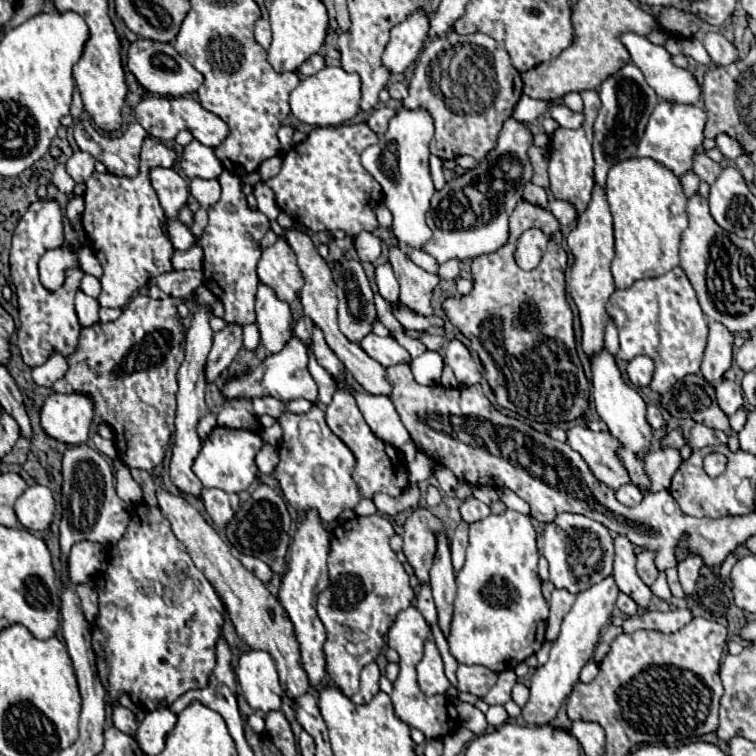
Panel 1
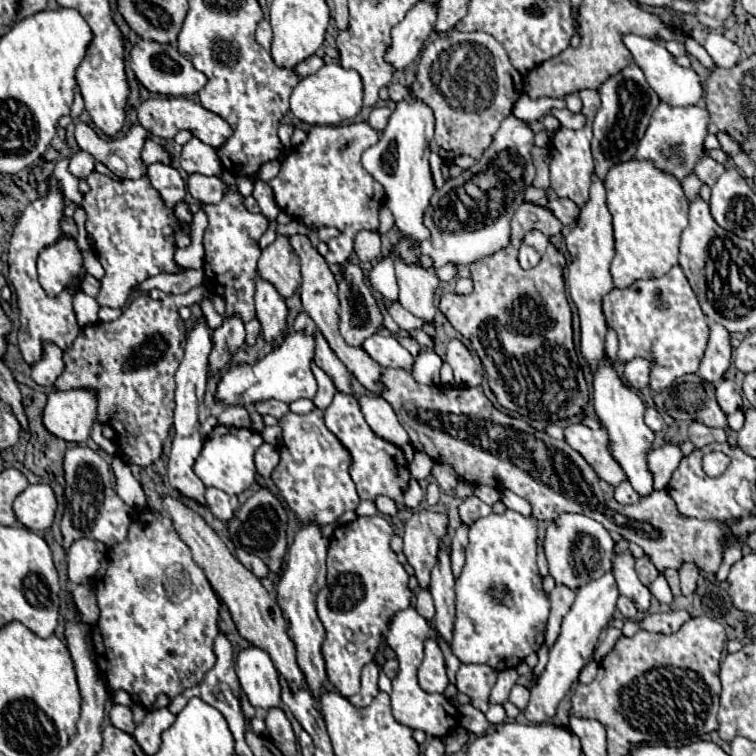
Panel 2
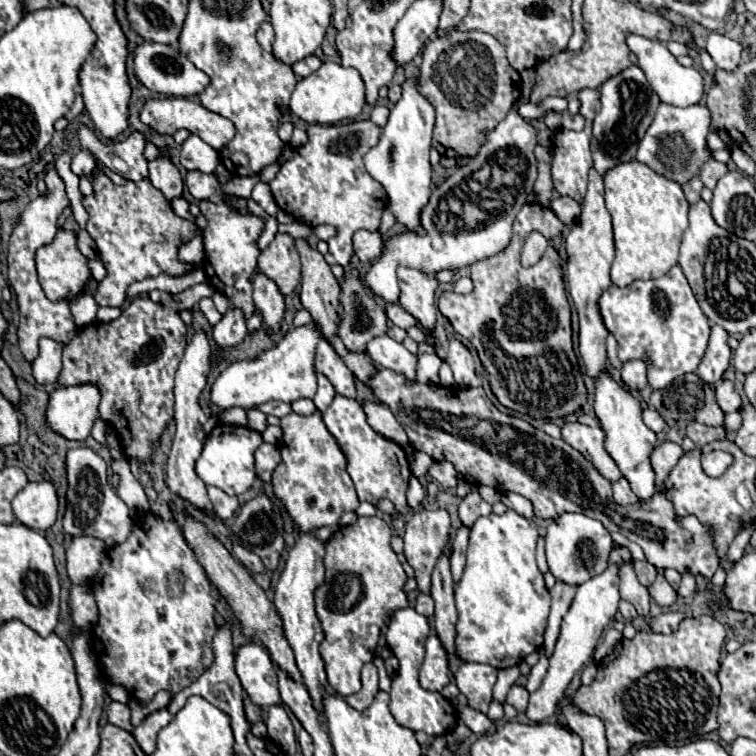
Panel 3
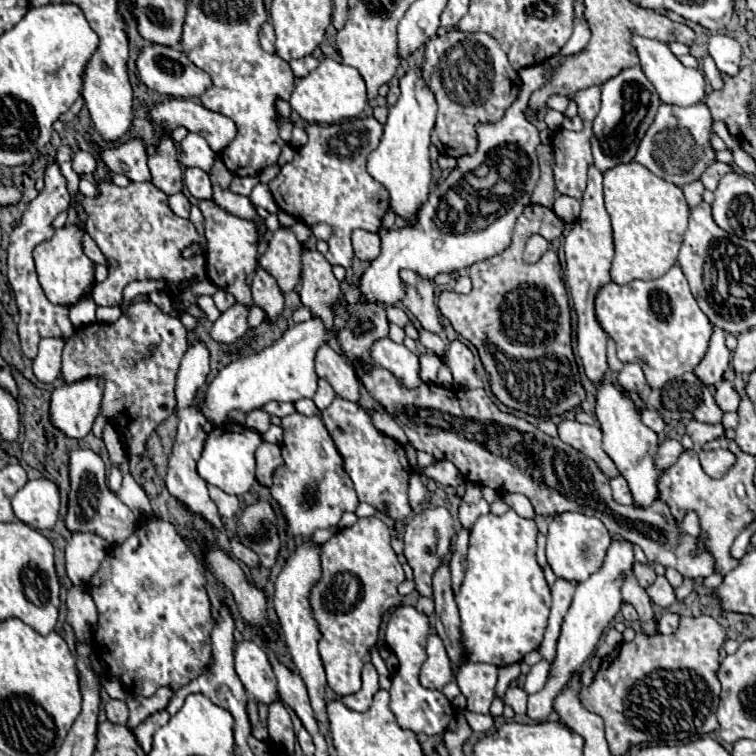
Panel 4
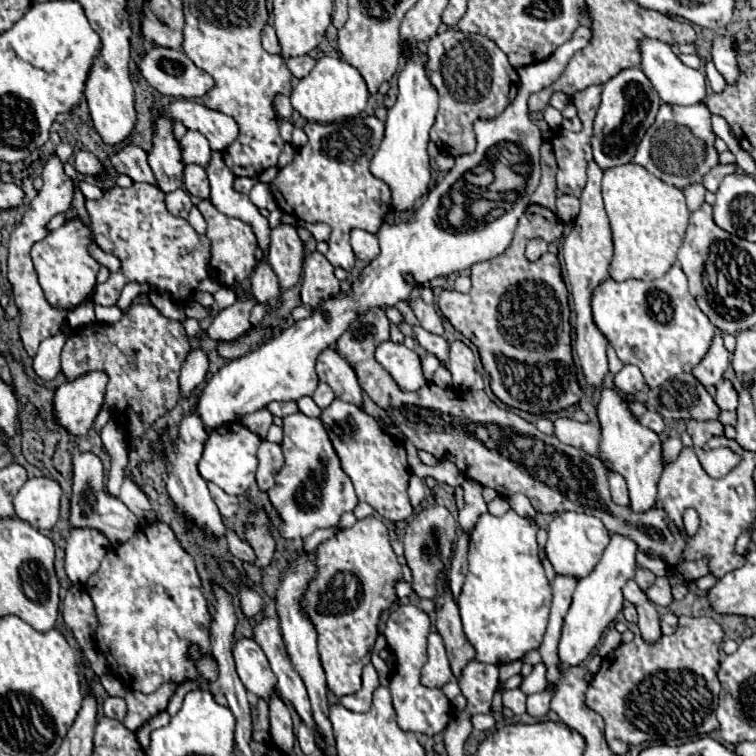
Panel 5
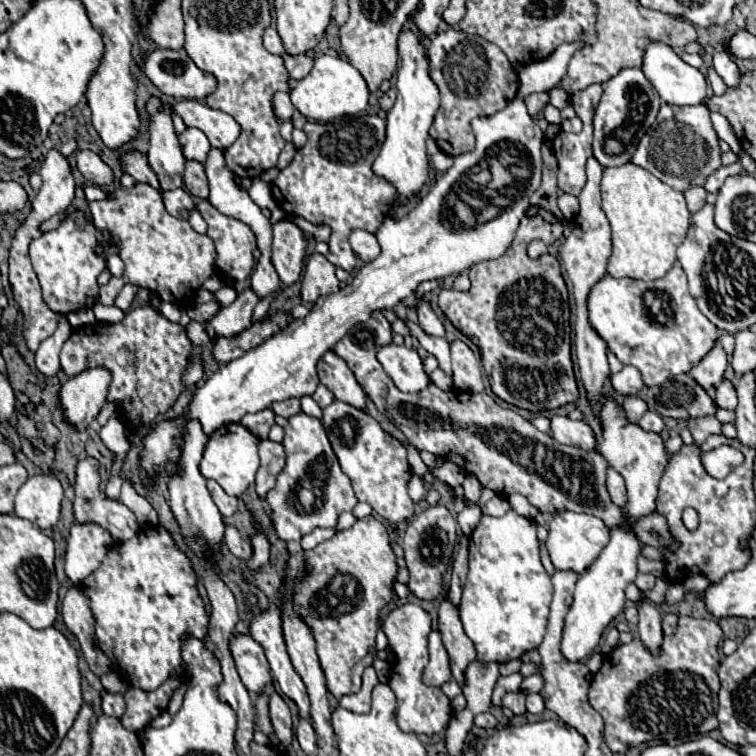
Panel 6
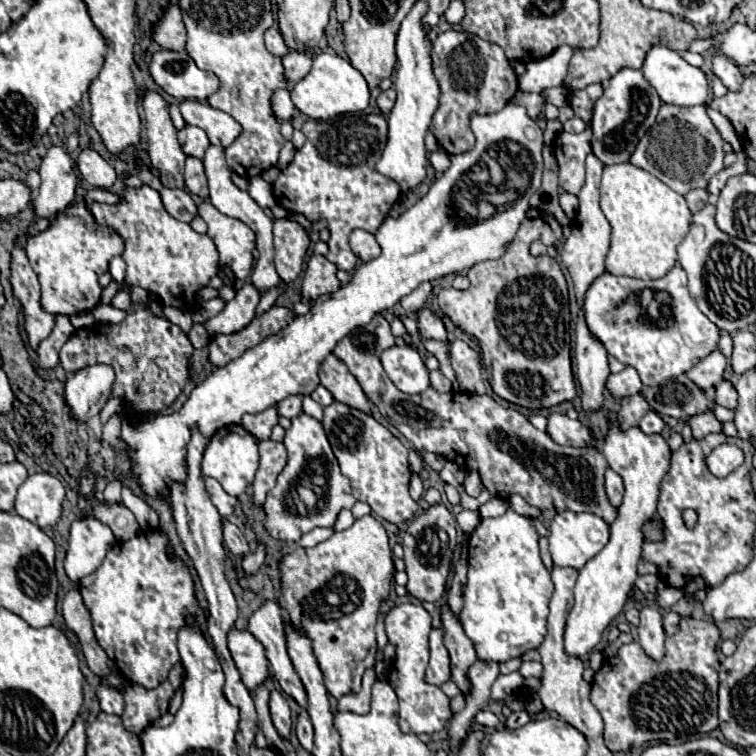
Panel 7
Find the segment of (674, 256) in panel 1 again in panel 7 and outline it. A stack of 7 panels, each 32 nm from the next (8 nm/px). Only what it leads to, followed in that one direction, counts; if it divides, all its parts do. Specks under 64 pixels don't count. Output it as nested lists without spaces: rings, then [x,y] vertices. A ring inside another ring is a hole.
[[[626,162],[604,166],[600,208],[612,226],[612,244],[606,258],[606,270],[610,274],[654,280],[662,278],[676,264],[676,248],[688,234],[692,218],[682,194],[650,172]]]

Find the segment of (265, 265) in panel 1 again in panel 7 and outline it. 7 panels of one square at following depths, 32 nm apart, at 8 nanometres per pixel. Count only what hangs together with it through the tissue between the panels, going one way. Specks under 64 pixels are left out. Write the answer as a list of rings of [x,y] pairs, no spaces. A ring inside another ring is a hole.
[[[288,218],[274,220],[274,264],[286,284],[300,276],[308,244],[310,238],[298,222]]]

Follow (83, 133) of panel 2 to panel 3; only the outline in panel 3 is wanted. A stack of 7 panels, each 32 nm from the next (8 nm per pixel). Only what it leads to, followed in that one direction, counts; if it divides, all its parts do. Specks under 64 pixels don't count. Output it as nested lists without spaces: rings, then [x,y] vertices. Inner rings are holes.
[[[80,126],[76,136],[84,150],[88,150],[98,162],[124,176],[126,180],[142,180],[148,176],[146,160],[142,154],[146,136],[142,130],[132,130],[122,142],[102,142],[88,126]]]

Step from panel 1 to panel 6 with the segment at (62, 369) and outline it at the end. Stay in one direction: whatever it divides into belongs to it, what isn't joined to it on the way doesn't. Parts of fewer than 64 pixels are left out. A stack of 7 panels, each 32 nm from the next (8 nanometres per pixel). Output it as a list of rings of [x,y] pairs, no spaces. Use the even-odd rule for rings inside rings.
[[[62,318],[58,330],[40,344],[40,348],[36,352],[36,370],[42,376],[52,378],[52,376],[58,374],[58,370],[60,370],[60,350],[62,350],[64,342],[68,340],[70,334],[72,334],[72,326],[66,322],[66,318]]]

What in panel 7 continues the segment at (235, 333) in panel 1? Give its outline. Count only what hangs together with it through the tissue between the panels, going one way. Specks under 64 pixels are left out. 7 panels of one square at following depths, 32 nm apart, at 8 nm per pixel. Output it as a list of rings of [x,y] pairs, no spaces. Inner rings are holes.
[[[246,284],[236,292],[236,298],[228,302],[218,316],[204,322],[204,328],[208,330],[210,336],[240,332],[252,322],[254,308],[258,302],[260,302],[260,292],[256,292],[252,284]]]

